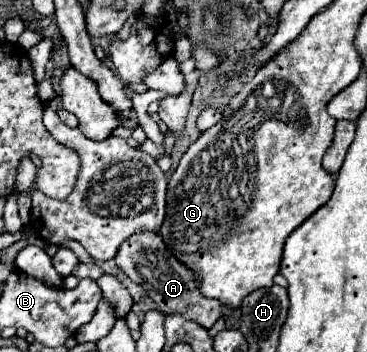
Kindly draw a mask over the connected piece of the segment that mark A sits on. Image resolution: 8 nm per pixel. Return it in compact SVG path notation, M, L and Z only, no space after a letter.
M143 231L125 239L115 257L117 267L137 285L141 285L149 297L159 305L161 313L179 313L189 321L199 323L205 329L211 329L213 323L221 317L223 305L217 299L205 299L199 291L199 285L193 277L193 271L179 263L161 241L159 233Z

